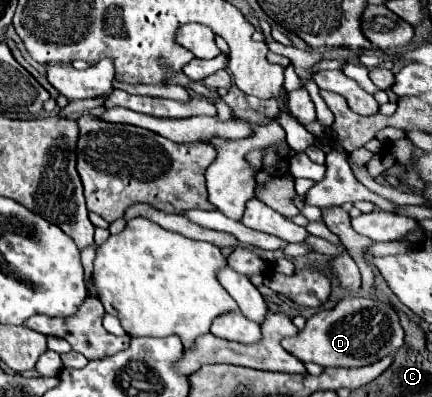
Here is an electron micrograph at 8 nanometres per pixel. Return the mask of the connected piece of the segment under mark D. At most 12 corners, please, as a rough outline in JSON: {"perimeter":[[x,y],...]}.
{"perimeter":[[365,296],[321,310],[281,346],[353,368],[403,346],[399,314]]}

